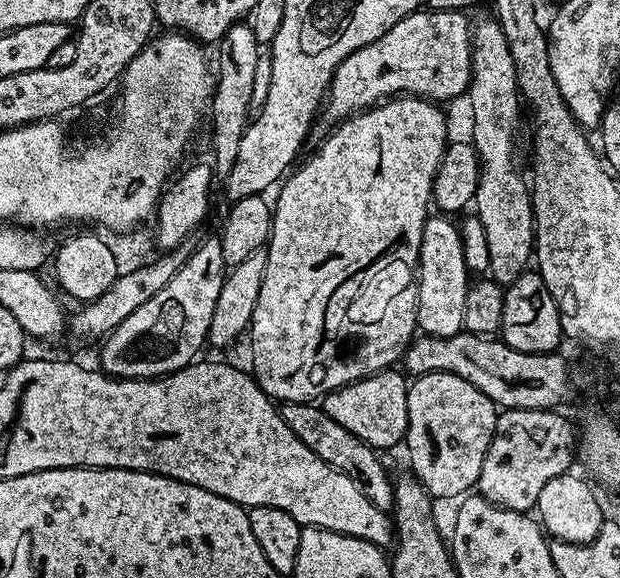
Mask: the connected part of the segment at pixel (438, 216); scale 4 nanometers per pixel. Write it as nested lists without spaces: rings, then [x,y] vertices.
[[[441,213],[430,214],[429,218],[425,220],[425,228],[423,229],[423,241],[421,242],[421,261],[416,268],[415,274],[417,277],[417,326],[424,334],[434,335],[435,337],[451,337],[458,335],[464,328],[464,301],[468,295],[469,286],[471,284],[471,272],[465,268],[463,261],[463,245],[461,244],[461,232],[456,222],[452,223],[452,218],[446,217]]]

